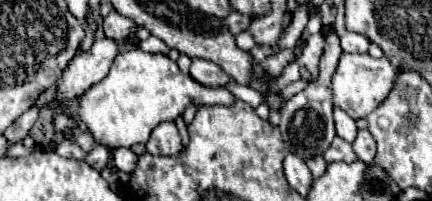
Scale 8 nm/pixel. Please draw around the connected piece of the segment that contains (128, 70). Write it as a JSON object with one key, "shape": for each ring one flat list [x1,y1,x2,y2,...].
{"shape":[[130,48,122,54,116,56,108,76,94,84,86,94,80,96,80,104,78,104,78,118,86,124,88,132,94,136,98,146,104,146,108,152,116,150,116,148,132,148,134,144,146,144,146,140,150,138,150,132,166,120,176,120,184,108,188,104,198,104,198,106,212,106,212,104,224,104,230,106,236,98,222,86,222,88,204,88,202,84,194,82,190,76,182,74,176,66,176,62,172,62,168,56,164,54,148,54,142,52,138,48]]}

